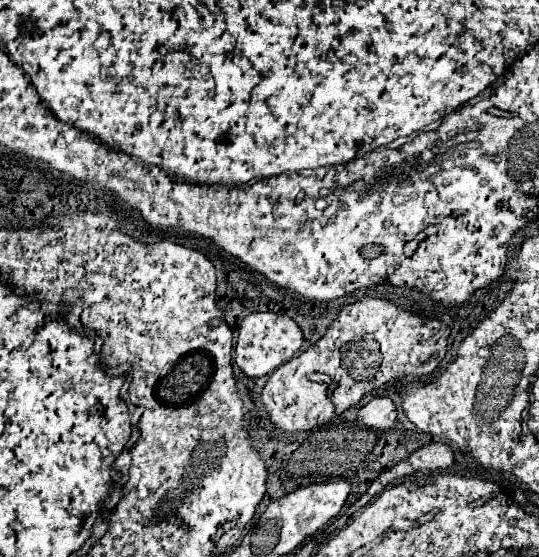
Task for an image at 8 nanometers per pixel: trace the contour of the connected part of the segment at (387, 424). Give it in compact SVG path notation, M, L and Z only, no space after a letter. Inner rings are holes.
M375 396L367 406L359 410L357 422L365 424L373 432L383 434L385 430L391 430L397 422L397 408L391 398L379 398Z

